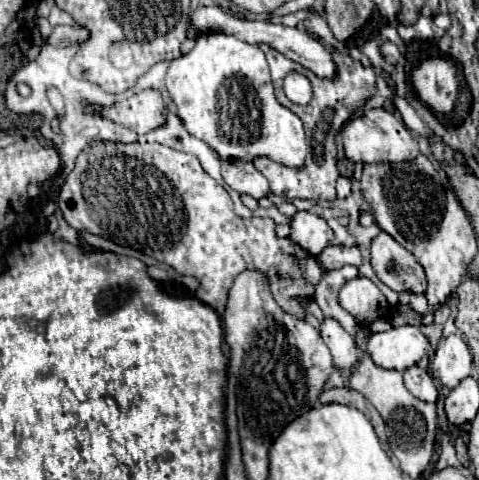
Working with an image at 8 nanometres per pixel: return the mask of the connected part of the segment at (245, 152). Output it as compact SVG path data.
M202 33L188 55L182 55L170 63L166 89L178 109L178 117L184 121L184 127L194 137L208 143L220 157L252 161L258 155L266 155L278 163L286 163L288 167L302 167L306 157L302 121L298 115L278 103L266 57L258 45L250 45L226 33Z

